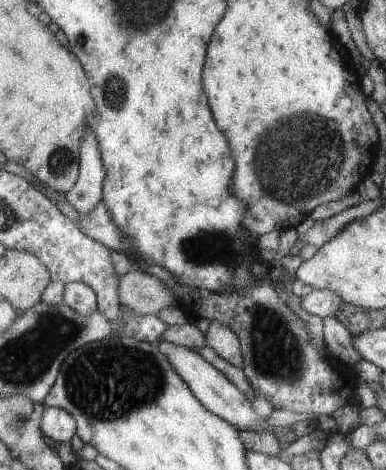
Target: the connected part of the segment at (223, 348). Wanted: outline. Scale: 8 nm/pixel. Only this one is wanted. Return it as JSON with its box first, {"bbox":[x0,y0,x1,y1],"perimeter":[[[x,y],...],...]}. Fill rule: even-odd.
{"bbox":[206,321,244,368],"perimeter":[[[213,321],[206,332],[206,341],[221,358],[234,366],[242,368],[244,358],[242,344],[237,333],[225,323]]]}

